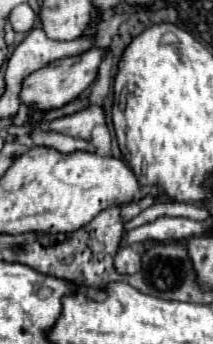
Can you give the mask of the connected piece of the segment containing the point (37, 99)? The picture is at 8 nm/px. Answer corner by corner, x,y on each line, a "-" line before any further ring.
90,48
88,52
80,54
80,56
70,56
70,58
62,58
62,60
56,60
56,62
50,62
46,64
44,68
32,72
22,84
22,92
20,92
20,100
34,108
34,110
52,110
52,108
60,108
64,106
66,102
78,98
80,92
84,92
96,78
98,74
98,64
100,64
100,56
102,56
102,50
98,48

